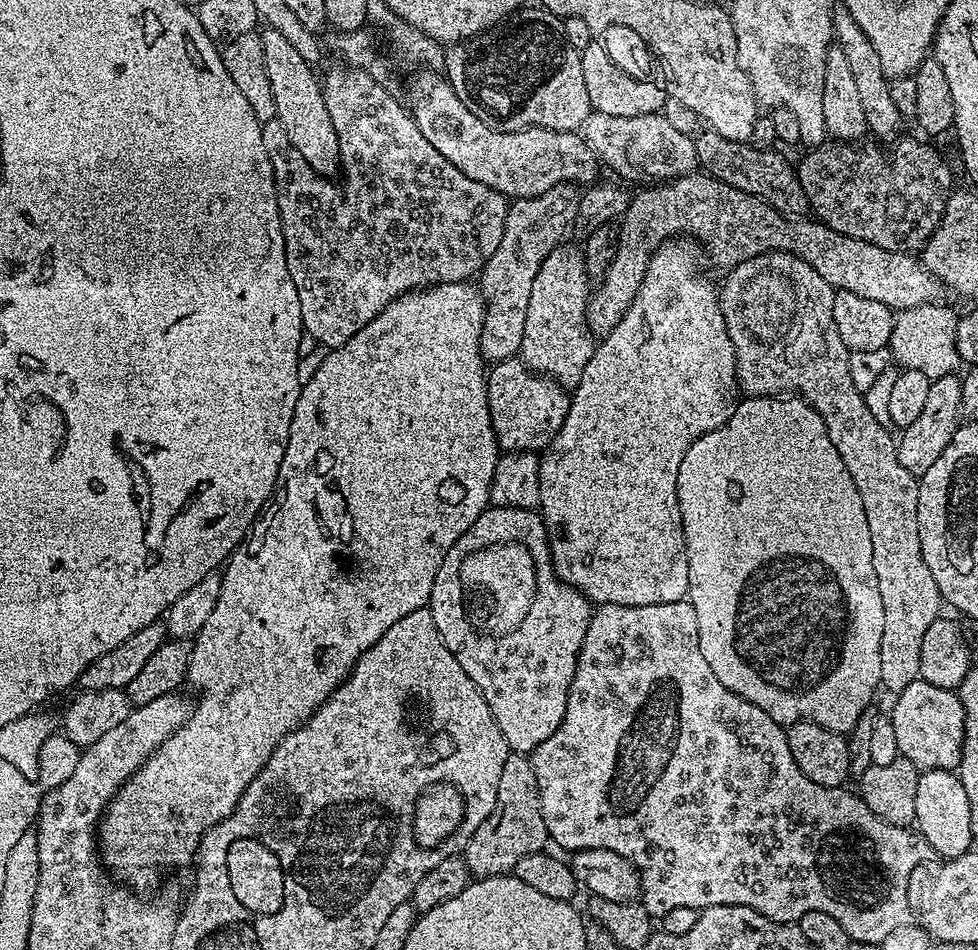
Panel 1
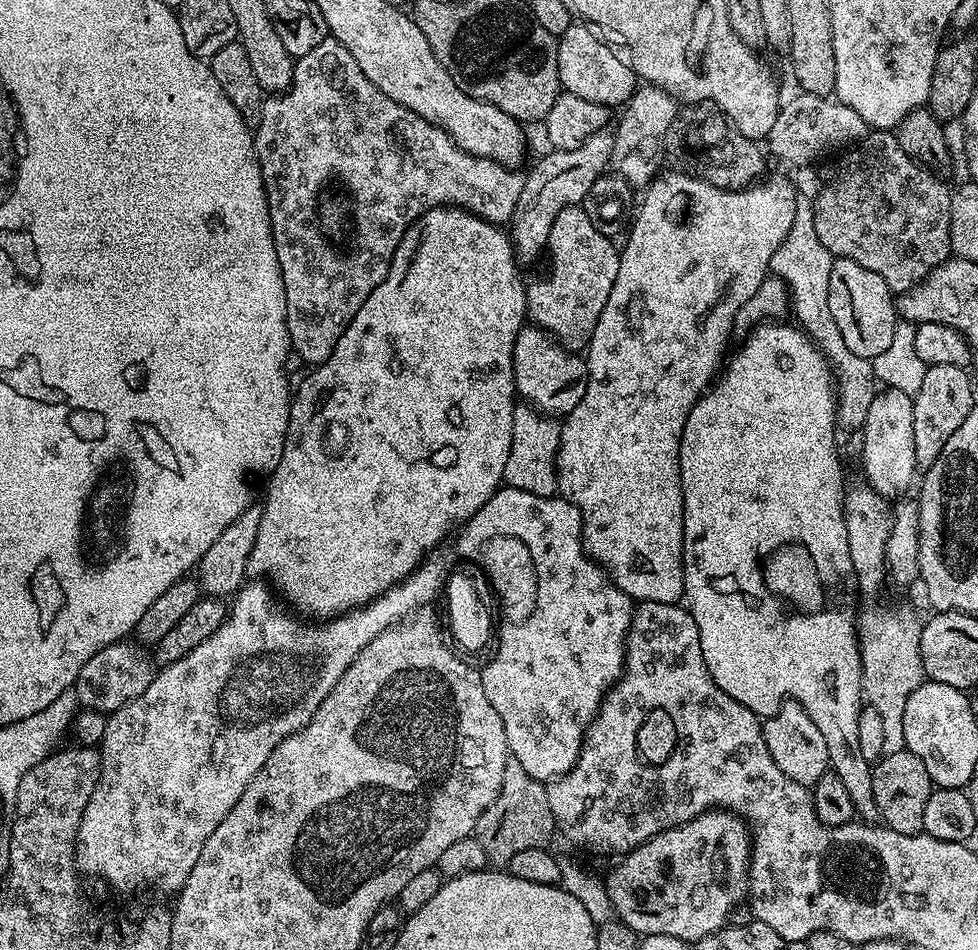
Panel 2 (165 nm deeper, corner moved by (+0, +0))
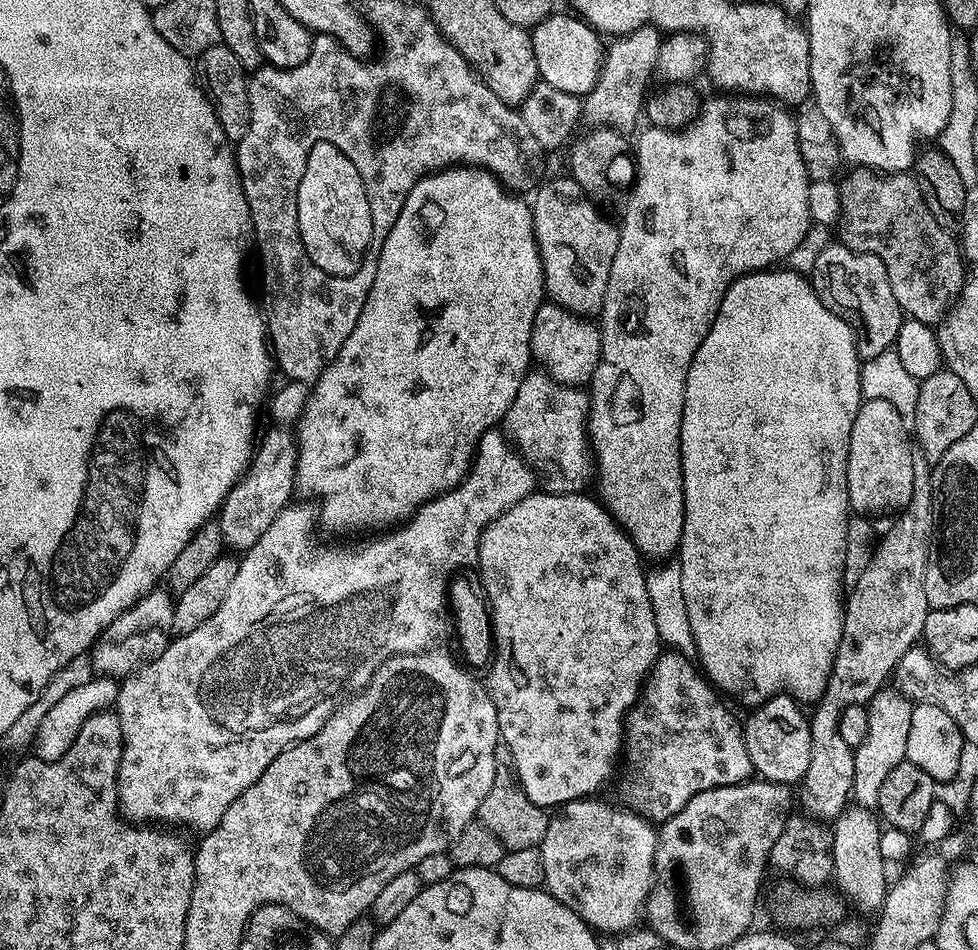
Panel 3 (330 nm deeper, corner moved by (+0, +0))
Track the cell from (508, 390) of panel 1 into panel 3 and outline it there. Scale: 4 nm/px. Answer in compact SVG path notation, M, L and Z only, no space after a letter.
M545 302L540 305L532 327L531 345L535 363L560 384L587 385L594 370L598 370L602 350L599 327L589 317L574 314L560 304Z

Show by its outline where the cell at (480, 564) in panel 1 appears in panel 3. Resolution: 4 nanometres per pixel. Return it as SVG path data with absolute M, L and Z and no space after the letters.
M551 490L535 491L527 499L508 509L503 515L499 516L485 529L482 538L480 539L480 558L478 561L478 569L480 568L480 580L484 583L483 595L486 597L487 603L490 605L491 624L492 624L492 639L494 641L494 655L490 661L490 667L487 669L488 680L486 679L486 687L488 689L488 697L494 702L494 710L498 714L498 726L500 727L500 739L510 750L512 755L512 767L515 771L516 778L524 788L526 798L530 798L530 802L534 802L540 808L545 810L556 810L561 806L568 804L571 800L582 800L592 798L597 795L596 792L608 779L612 776L612 771L616 768L616 759L621 759L622 749L626 744L626 717L635 709L638 701L642 696L642 689L649 679L650 673L656 666L656 661L661 659L662 645L660 635L658 634L658 626L654 626L654 610L650 606L650 594L646 594L646 578L644 577L646 568L642 563L640 552L632 544L632 540L628 537L628 533L616 523L611 512L599 499L591 500L588 494L578 492L554 492Z

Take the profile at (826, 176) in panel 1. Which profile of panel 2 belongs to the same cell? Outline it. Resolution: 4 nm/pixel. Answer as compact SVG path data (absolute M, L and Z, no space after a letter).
M876 130L859 146L852 146L832 168L832 173L821 183L812 201L815 229L819 241L833 258L850 258L866 270L874 270L890 286L893 294L903 294L920 284L935 268L953 255L950 238L949 185L939 180L935 171L911 160L902 150L895 131Z

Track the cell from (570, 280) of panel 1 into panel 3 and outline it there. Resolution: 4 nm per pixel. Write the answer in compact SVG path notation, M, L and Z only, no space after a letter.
M568 174L545 179L531 197L532 225L536 245L544 263L544 291L547 299L579 316L595 317L604 311L610 282L610 266L618 250L620 229L592 205L593 197L584 192Z

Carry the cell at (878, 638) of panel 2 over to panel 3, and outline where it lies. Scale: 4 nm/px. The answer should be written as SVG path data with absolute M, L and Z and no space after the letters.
M872 702L867 705L868 729L866 738L857 746L853 754L854 758L854 782L852 796L860 804L865 804L865 809L876 808L878 796L882 794L882 782L890 778L890 770L894 766L905 763L906 760L906 738L910 734L910 714L913 705L908 702L904 704L878 704Z

